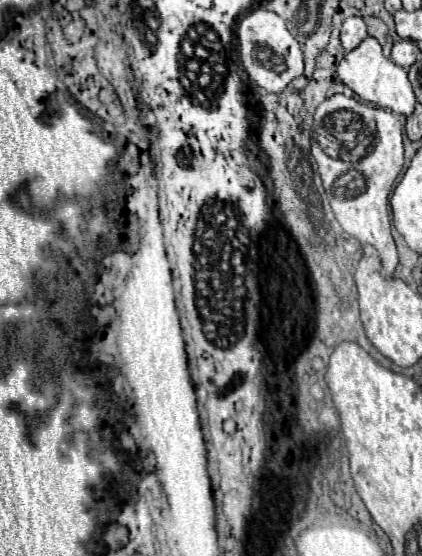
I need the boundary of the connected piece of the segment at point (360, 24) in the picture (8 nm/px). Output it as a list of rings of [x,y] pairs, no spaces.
[[[348,17],[344,23],[342,23],[342,29],[340,29],[340,39],[342,39],[342,47],[346,51],[352,51],[354,47],[358,47],[366,37],[366,21],[362,17]]]

